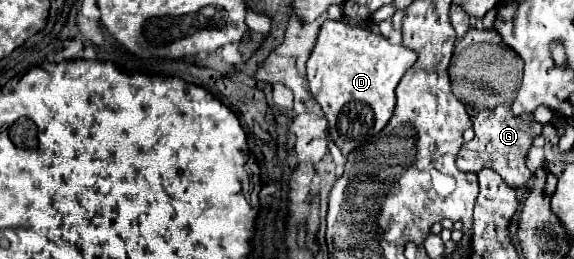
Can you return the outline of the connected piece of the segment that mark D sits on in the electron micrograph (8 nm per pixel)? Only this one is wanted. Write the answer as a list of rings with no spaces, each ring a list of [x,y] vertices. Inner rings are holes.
[[[326,20],[306,62],[306,80],[314,100],[324,110],[334,144],[348,156],[354,146],[376,136],[392,118],[394,90],[404,72],[416,62],[416,52],[388,42],[376,30]]]

